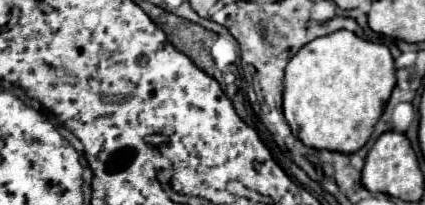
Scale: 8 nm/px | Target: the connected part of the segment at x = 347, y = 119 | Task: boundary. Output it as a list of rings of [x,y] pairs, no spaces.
[[[349,30],[315,38],[285,68],[283,112],[293,134],[309,148],[353,154],[369,140],[395,88],[393,56],[385,44],[357,38]]]

